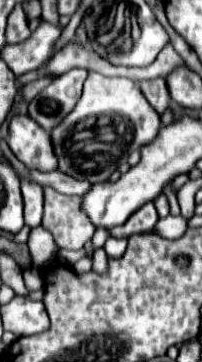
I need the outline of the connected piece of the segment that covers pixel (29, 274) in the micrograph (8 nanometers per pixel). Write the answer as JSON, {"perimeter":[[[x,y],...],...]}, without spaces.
{"perimeter":[[[25,268],[23,270],[23,278],[25,278],[25,286],[29,290],[43,290],[45,288],[45,280],[43,280],[43,272],[37,268]]]}

